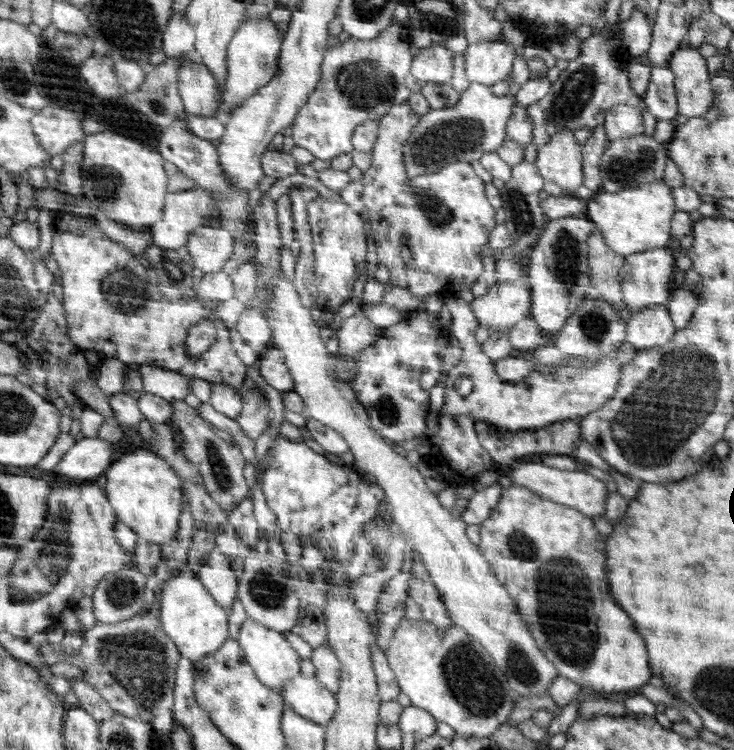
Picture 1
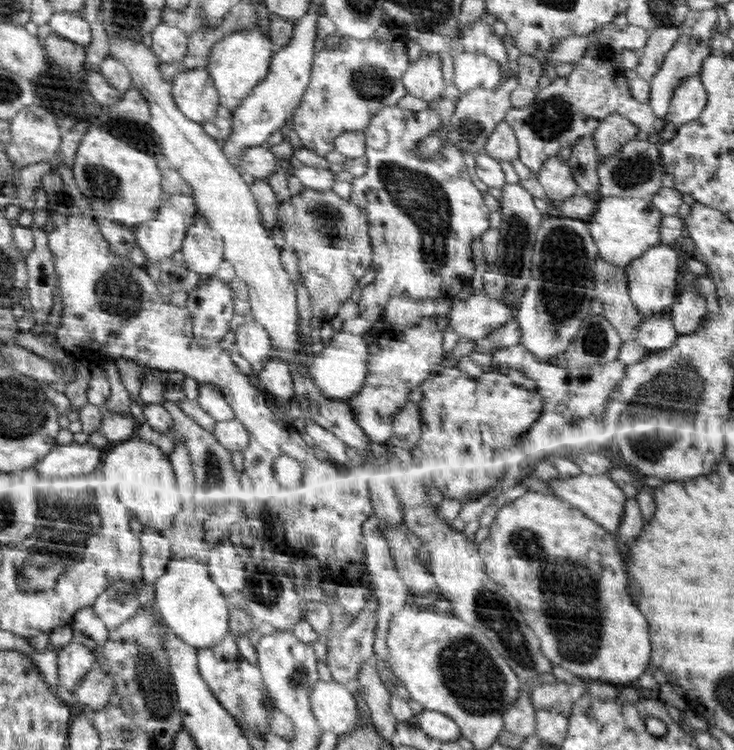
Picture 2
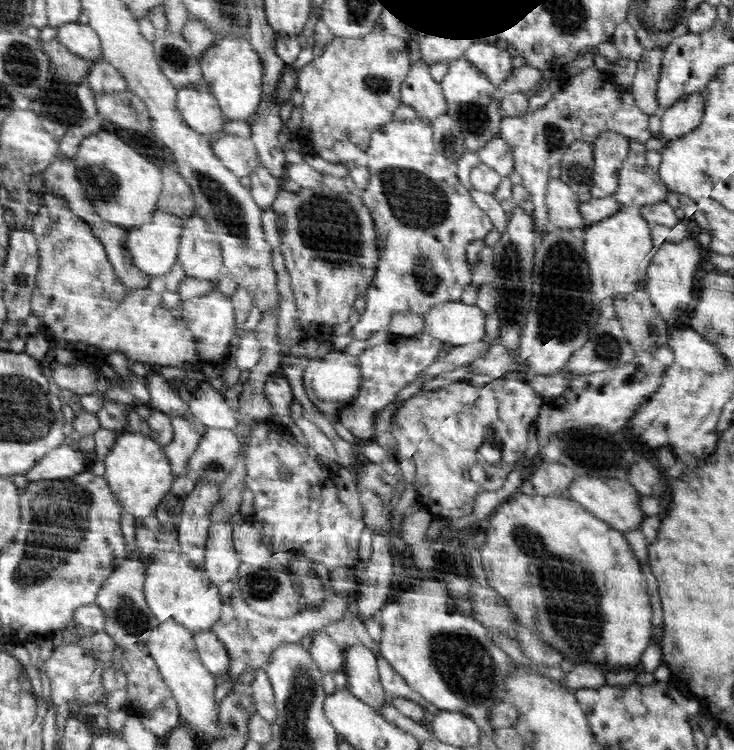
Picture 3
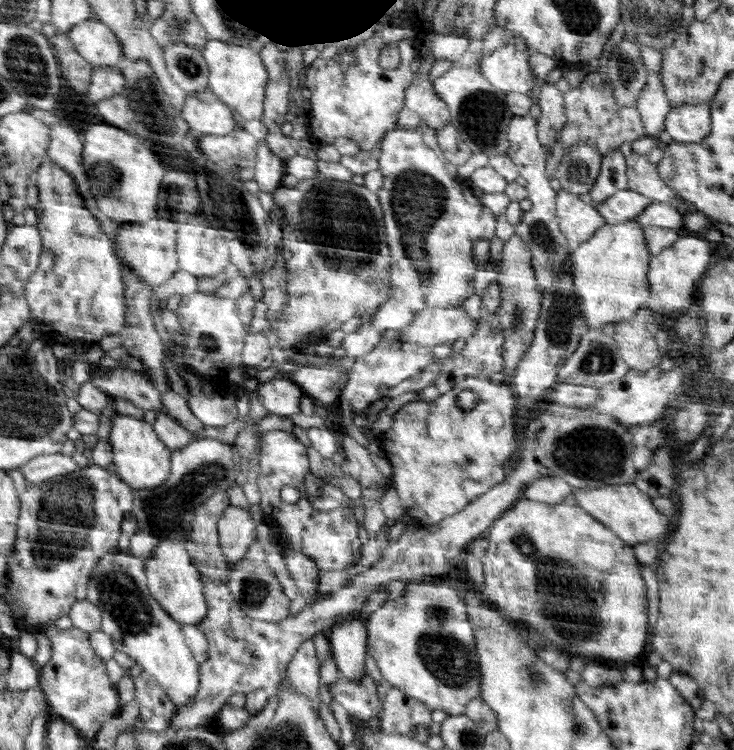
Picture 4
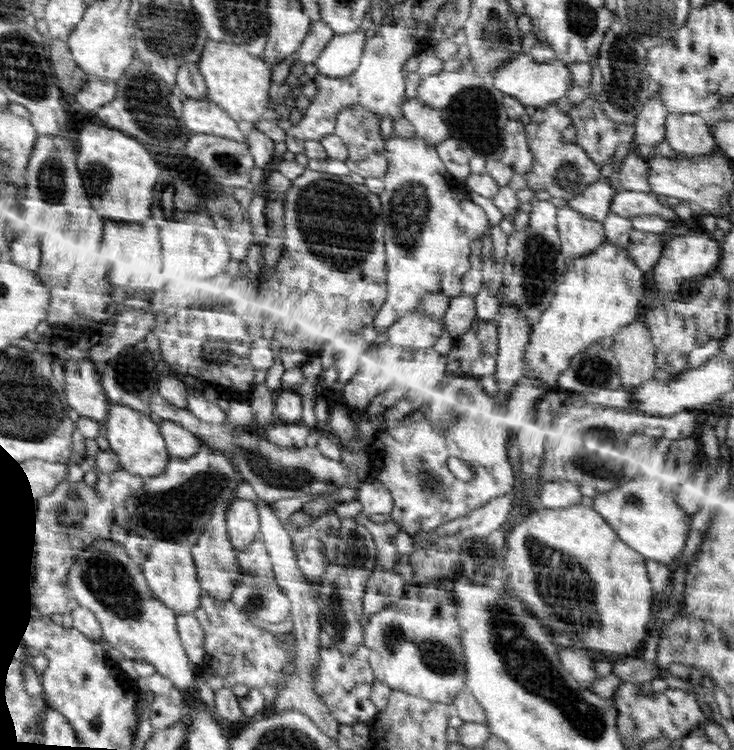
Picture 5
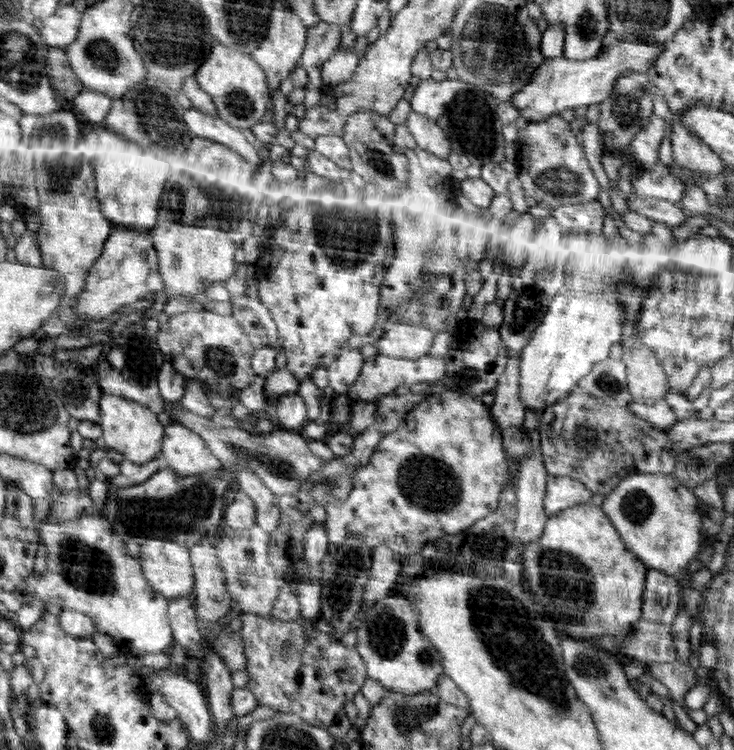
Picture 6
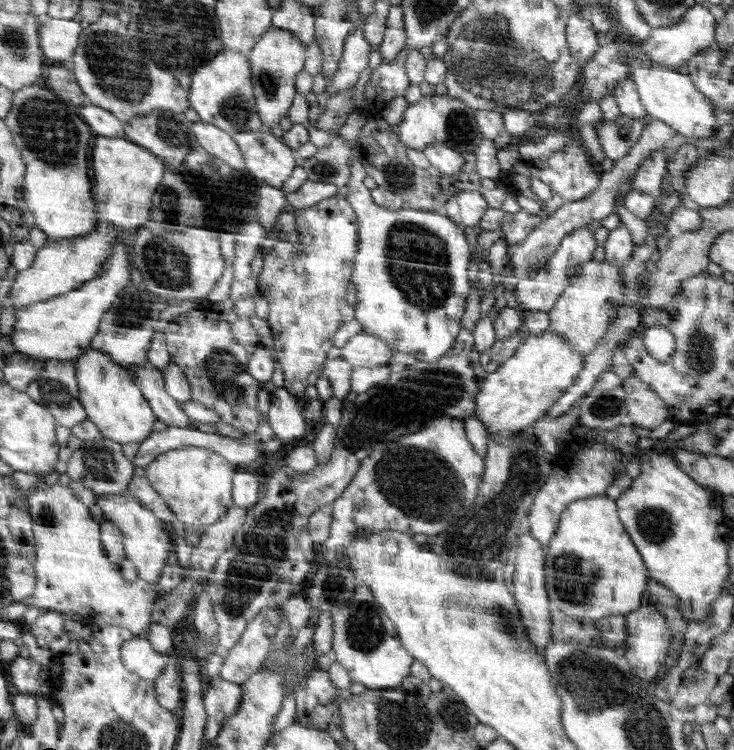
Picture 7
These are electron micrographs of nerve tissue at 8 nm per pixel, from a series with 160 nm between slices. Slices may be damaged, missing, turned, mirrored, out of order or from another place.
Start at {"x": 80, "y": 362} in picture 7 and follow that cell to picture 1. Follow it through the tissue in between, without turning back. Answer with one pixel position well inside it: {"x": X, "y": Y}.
{"x": 148, "y": 495}

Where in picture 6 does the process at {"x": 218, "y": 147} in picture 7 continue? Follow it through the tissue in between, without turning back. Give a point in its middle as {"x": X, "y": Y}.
{"x": 214, "y": 128}

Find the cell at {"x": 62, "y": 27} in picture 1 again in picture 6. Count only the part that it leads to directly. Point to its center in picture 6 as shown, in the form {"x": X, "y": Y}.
{"x": 104, "y": 57}

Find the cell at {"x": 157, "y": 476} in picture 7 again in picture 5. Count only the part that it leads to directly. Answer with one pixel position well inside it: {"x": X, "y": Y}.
{"x": 180, "y": 444}

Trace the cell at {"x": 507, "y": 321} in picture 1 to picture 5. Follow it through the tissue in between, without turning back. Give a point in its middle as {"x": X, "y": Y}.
{"x": 419, "y": 330}

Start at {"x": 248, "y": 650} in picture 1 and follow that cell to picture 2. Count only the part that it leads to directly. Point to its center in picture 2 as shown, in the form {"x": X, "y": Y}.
{"x": 289, "y": 668}

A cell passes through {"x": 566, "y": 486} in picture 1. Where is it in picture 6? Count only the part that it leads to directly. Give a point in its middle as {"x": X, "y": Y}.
{"x": 660, "y": 521}

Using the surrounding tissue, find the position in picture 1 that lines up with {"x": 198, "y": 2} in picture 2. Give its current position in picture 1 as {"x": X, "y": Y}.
{"x": 203, "y": 2}

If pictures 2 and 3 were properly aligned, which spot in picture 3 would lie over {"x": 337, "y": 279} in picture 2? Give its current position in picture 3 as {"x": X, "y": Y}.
{"x": 337, "y": 283}

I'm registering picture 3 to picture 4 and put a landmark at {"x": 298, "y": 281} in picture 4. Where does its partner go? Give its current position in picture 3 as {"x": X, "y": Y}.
{"x": 293, "y": 285}

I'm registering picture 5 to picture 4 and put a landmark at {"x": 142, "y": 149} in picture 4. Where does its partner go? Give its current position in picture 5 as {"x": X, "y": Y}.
{"x": 138, "y": 147}

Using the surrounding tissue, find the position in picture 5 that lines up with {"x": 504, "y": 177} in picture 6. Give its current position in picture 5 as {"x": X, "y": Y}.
{"x": 504, "y": 176}

